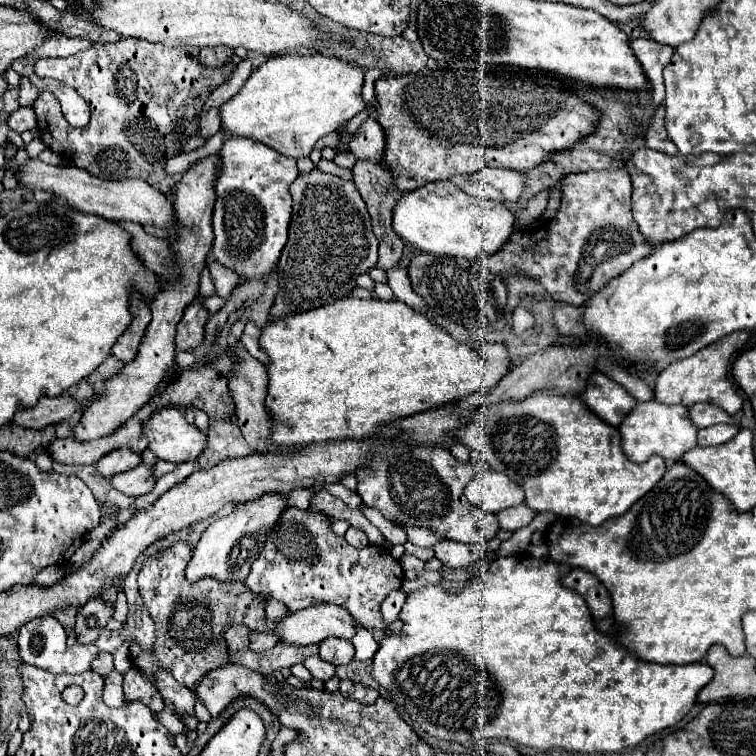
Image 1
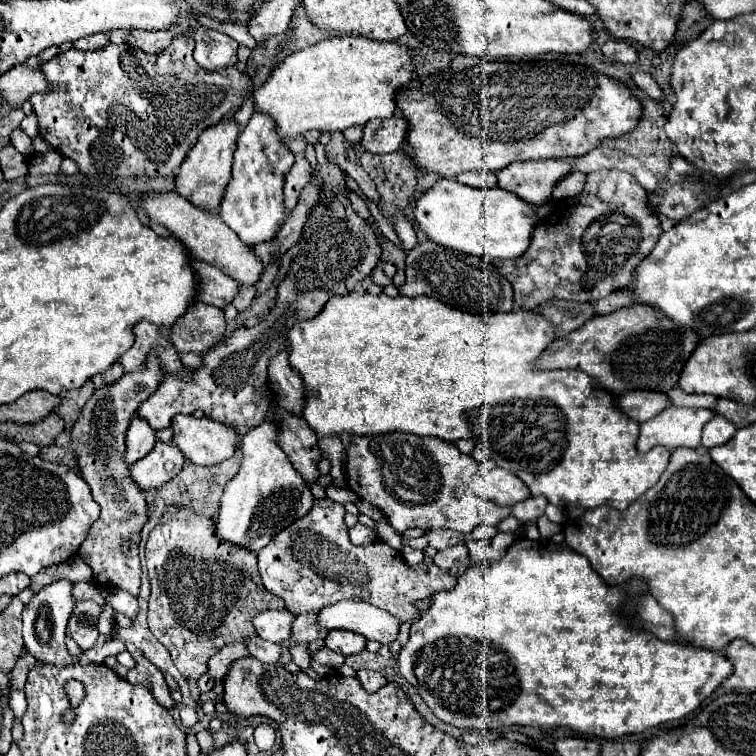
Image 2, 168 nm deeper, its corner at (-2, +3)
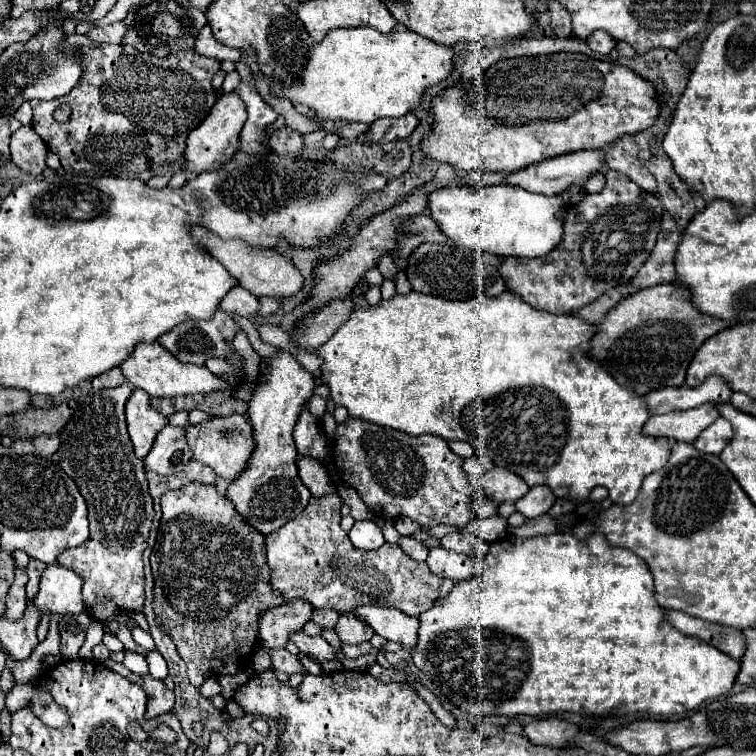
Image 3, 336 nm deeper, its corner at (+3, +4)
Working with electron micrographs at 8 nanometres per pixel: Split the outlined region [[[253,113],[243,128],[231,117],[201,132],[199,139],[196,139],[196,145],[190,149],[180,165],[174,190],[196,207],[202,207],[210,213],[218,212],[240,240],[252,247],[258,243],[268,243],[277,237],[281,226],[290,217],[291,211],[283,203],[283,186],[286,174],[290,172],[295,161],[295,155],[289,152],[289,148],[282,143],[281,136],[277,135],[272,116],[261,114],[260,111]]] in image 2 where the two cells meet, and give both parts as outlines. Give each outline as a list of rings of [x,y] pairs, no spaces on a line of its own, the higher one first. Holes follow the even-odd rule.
[[[254,111],[250,121],[240,128],[237,147],[233,155],[232,175],[226,186],[218,213],[224,223],[249,246],[268,243],[277,237],[281,226],[290,217],[283,203],[283,186],[286,174],[294,165],[295,155],[277,135],[272,116]]]
[[[231,117],[201,132],[199,139],[196,139],[196,145],[190,149],[183,164],[180,165],[180,171],[175,177],[174,191],[196,207],[202,207],[210,213],[218,212],[226,186],[231,179],[239,131],[238,122]]]

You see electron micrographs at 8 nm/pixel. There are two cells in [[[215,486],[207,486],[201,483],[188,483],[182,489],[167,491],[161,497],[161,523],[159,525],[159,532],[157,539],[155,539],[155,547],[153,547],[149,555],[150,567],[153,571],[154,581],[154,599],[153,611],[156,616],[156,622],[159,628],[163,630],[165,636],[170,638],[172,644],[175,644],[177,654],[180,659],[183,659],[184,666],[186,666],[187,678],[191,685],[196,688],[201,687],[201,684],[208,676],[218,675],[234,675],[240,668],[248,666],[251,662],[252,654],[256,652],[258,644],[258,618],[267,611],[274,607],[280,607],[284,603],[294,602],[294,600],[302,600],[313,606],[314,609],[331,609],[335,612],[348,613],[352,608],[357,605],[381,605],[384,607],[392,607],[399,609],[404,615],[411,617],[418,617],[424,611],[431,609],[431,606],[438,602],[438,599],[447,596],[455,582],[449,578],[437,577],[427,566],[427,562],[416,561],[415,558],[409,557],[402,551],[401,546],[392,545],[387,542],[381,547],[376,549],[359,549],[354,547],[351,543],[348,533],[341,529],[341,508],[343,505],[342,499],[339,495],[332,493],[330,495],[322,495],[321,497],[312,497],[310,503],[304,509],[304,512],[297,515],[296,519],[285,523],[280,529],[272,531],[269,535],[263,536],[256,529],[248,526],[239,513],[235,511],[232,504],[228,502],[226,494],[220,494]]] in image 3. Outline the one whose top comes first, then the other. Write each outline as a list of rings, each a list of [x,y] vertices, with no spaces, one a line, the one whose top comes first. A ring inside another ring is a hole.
[[[188,483],[183,486],[182,489],[167,491],[161,497],[161,523],[159,525],[159,532],[157,539],[155,539],[155,547],[153,547],[151,554],[149,555],[150,567],[153,571],[154,581],[154,599],[153,611],[156,616],[156,622],[159,628],[163,630],[165,636],[170,638],[172,644],[175,644],[177,654],[180,659],[183,659],[184,666],[186,666],[187,678],[191,685],[196,688],[201,687],[201,684],[208,676],[218,675],[234,675],[240,668],[248,666],[251,662],[252,654],[256,652],[258,644],[258,618],[263,614],[263,611],[267,611],[274,607],[280,607],[284,604],[282,596],[279,591],[275,591],[270,587],[268,579],[271,575],[271,570],[267,565],[266,552],[264,550],[264,539],[266,536],[260,534],[256,529],[252,529],[248,526],[239,513],[235,511],[232,504],[228,502],[226,494],[220,494],[215,486],[207,486],[201,483]]]
[[[336,493],[312,497],[303,513],[280,529],[272,531],[264,539],[267,565],[271,570],[268,583],[272,589],[279,591],[284,603],[302,600],[314,609],[331,609],[340,613],[348,613],[357,605],[381,605],[399,609],[404,615],[418,617],[453,590],[453,580],[437,577],[430,571],[427,562],[409,557],[402,551],[401,546],[385,542],[381,547],[370,550],[354,547],[348,533],[341,529],[342,505],[342,499]]]

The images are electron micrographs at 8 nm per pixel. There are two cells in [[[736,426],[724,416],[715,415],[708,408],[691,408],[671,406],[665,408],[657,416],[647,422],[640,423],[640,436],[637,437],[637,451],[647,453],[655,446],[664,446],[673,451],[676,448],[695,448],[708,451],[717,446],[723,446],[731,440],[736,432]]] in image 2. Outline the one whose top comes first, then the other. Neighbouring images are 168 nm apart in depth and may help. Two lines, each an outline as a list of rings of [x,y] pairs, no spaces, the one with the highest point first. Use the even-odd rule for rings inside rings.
[[[671,406],[647,422],[640,423],[637,451],[647,453],[655,446],[676,448],[701,448],[704,426],[715,416],[708,408]]]
[[[713,416],[702,430],[702,450],[708,451],[711,448],[717,448],[717,446],[723,446],[728,440],[731,440],[736,430],[736,426],[728,419],[724,419],[724,416]]]

